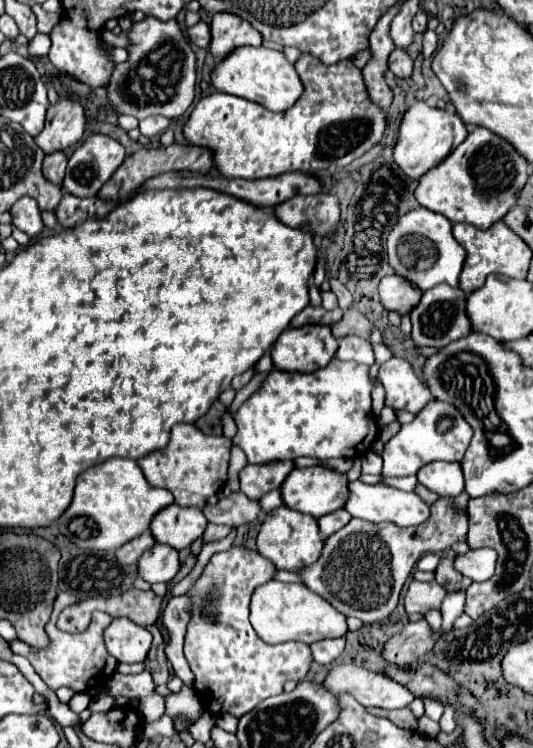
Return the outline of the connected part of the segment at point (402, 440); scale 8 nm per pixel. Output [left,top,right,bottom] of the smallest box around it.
[383,399,473,477]

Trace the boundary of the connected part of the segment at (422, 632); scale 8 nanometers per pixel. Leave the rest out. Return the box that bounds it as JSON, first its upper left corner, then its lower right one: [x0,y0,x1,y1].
[381,619,439,665]

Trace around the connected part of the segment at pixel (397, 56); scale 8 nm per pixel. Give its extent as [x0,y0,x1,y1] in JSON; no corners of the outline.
[387,49,413,79]

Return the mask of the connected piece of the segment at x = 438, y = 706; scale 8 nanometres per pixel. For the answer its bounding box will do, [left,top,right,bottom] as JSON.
[423,698,443,722]

